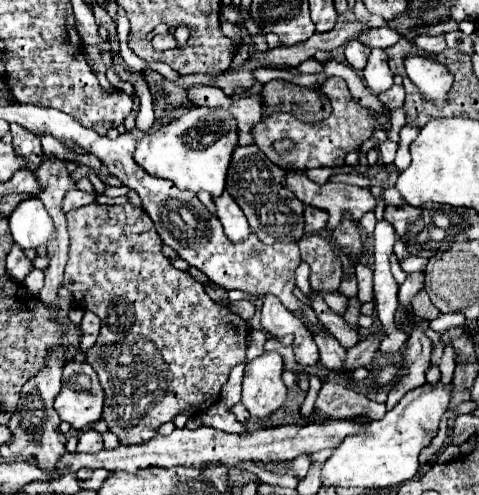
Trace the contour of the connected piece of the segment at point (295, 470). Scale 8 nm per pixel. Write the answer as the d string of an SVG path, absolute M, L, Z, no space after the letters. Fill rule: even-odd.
M301 454L298 458L283 462L283 464L289 472L292 472L292 474L299 479L306 476L310 466L312 465L310 456L306 454Z

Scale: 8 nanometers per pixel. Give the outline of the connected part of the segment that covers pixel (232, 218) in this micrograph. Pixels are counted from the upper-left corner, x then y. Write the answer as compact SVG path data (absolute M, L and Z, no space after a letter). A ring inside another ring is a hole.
M224 192L220 198L214 198L214 204L218 208L218 218L230 242L236 244L238 240L246 240L252 234L252 228L248 226L244 212L238 208L238 204L232 200L228 192Z

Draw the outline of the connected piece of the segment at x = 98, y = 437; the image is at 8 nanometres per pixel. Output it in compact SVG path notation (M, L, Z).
M86 430L82 432L80 440L78 440L78 452L100 452L104 446L102 446L102 434L96 432L96 430Z

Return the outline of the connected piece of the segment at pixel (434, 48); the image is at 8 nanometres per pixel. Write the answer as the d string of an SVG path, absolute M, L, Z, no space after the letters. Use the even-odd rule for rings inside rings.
M418 36L416 40L412 40L422 52L426 54L432 54L432 56L438 56L444 48L446 48L446 42L442 36Z

